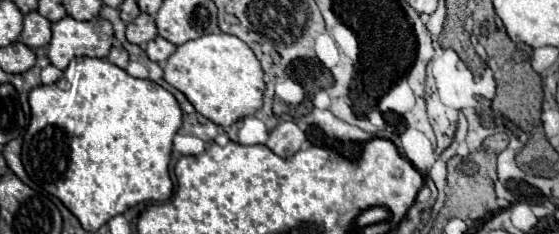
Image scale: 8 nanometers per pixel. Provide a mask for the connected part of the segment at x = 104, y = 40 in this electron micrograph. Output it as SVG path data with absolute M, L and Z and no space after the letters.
M69 16L51 26L53 38L49 42L49 60L59 70L65 70L69 60L77 56L105 58L113 42L113 28L107 20L79 22Z

